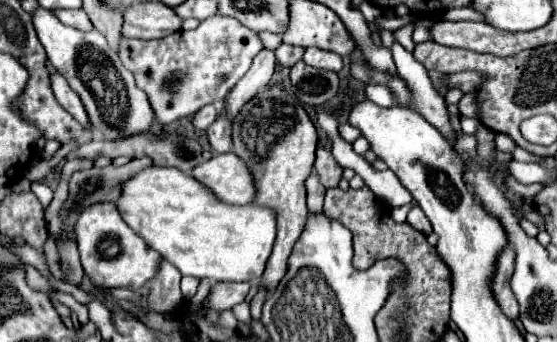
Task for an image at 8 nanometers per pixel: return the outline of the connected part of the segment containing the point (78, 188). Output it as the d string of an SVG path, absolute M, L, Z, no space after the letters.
M150 158L130 160L126 166L106 166L76 172L70 178L70 198L62 208L62 220L74 224L78 214L94 202L116 202L120 198L124 182L128 182L140 170L152 166Z

